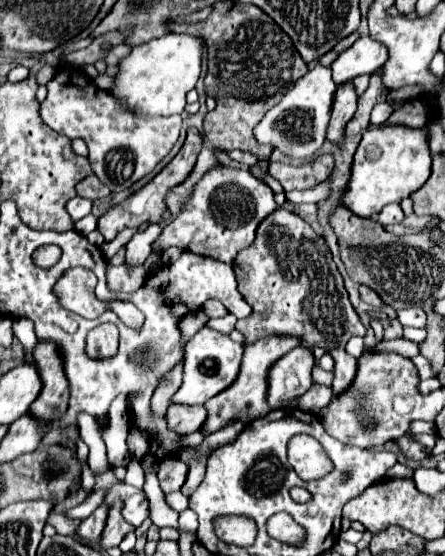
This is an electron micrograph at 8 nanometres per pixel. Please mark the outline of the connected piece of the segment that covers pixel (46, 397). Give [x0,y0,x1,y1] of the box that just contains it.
[30,342,70,422]

